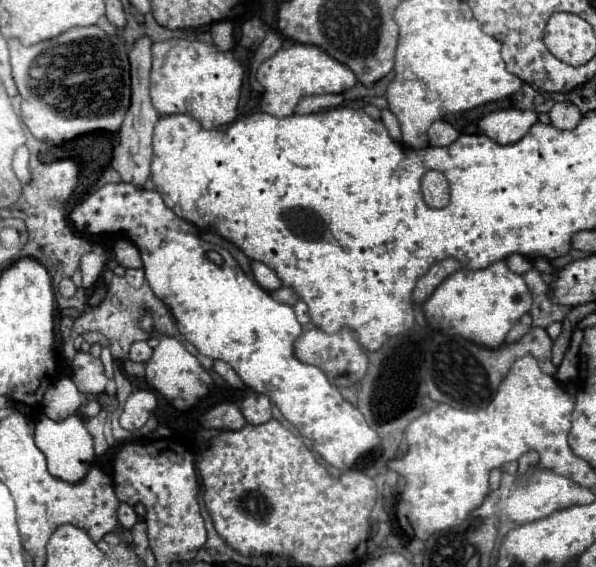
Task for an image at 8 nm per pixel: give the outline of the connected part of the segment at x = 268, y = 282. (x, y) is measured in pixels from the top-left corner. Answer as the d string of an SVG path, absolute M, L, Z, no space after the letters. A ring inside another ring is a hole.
M253 262L253 274L255 274L257 284L261 284L265 290L277 290L283 286L281 280L277 278L277 274L261 262Z

